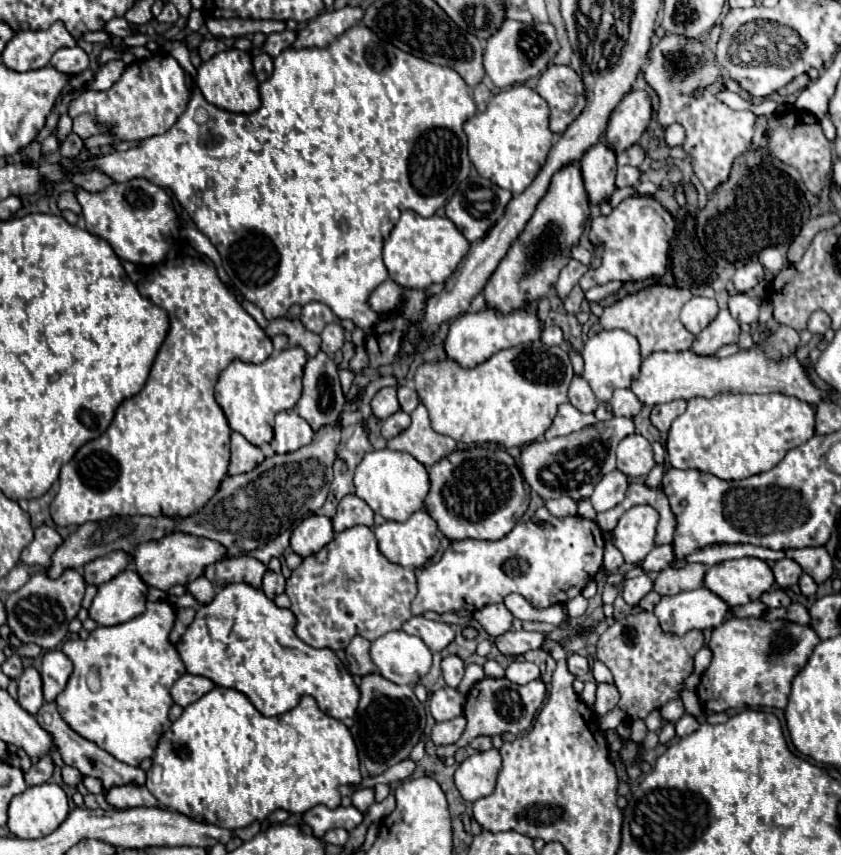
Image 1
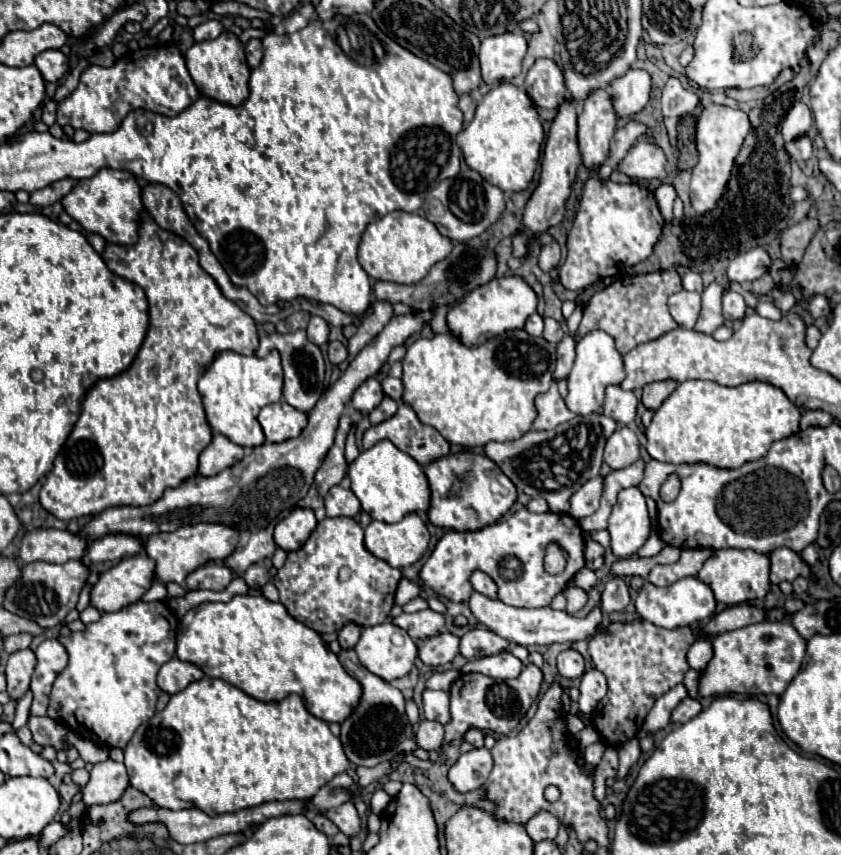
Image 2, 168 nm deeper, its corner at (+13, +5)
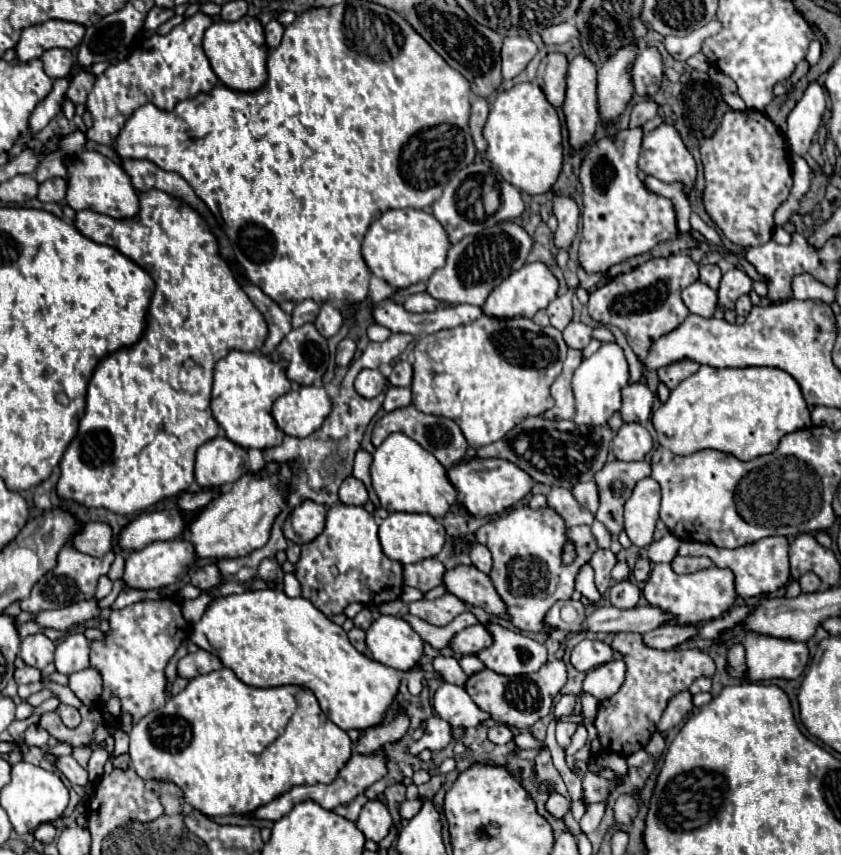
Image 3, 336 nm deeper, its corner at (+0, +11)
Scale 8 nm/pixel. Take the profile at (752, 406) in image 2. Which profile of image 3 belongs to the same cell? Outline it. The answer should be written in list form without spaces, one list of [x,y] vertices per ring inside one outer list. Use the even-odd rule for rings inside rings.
[[[703,365],[671,391],[667,403],[652,413],[651,422],[659,445],[675,455],[715,449],[739,461],[767,455],[777,449],[787,433],[811,427],[809,409],[797,381],[773,367],[713,369]]]

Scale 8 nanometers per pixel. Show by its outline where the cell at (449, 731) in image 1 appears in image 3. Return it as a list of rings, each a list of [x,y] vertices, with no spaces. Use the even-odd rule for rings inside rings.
[[[433,715],[427,719],[427,727],[425,727],[425,735],[409,745],[409,753],[411,755],[419,755],[423,749],[431,749],[431,751],[441,751],[451,743],[451,725],[447,721],[443,721],[441,717]]]

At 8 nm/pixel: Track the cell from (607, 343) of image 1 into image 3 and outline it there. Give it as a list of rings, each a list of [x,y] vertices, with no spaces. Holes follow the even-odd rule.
[[[609,341],[599,347],[589,359],[585,359],[573,375],[573,393],[575,393],[575,403],[577,403],[577,413],[575,413],[575,423],[583,425],[603,425],[607,419],[621,409],[621,387],[629,383],[629,365],[625,359],[623,349],[619,343]]]

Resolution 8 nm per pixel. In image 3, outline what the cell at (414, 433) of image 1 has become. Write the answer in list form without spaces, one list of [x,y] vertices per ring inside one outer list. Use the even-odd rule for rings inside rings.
[[[407,405],[407,407],[401,407],[401,409],[395,409],[391,413],[385,413],[373,427],[373,445],[379,447],[391,433],[405,433],[407,437],[415,439],[423,449],[431,451],[437,461],[445,467],[445,469],[451,469],[457,461],[461,461],[467,453],[467,441],[461,433],[461,429],[451,421],[451,419],[445,419],[445,417],[435,417],[435,415],[427,415],[427,413],[421,413],[415,405]]]

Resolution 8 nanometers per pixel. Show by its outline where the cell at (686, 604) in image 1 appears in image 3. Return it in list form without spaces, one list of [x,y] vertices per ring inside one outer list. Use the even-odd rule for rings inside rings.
[[[657,563],[645,583],[643,589],[645,599],[649,605],[671,613],[677,623],[699,623],[699,621],[711,621],[719,619],[723,613],[729,611],[729,607],[735,601],[735,587],[733,587],[733,573],[729,569],[719,569],[719,567],[709,567],[697,573],[689,575],[677,575],[673,573],[669,563]]]

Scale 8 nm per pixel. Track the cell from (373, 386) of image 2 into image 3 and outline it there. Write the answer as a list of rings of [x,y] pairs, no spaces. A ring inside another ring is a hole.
[[[367,369],[367,371],[361,371],[357,375],[355,389],[361,397],[371,399],[371,397],[377,397],[383,393],[385,383],[387,383],[387,379],[383,377],[383,373],[379,369]]]

